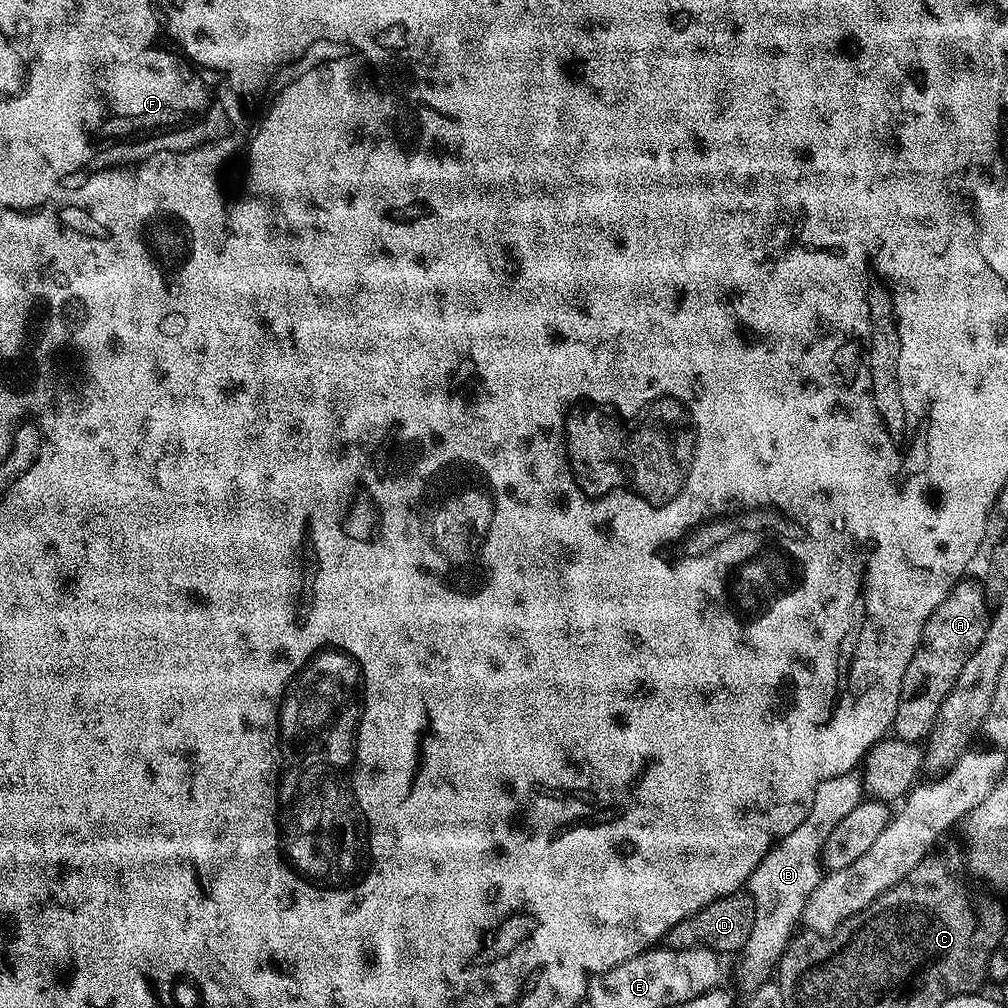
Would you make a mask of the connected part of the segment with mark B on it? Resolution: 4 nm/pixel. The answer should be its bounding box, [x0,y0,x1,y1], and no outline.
[736,771,862,994]

